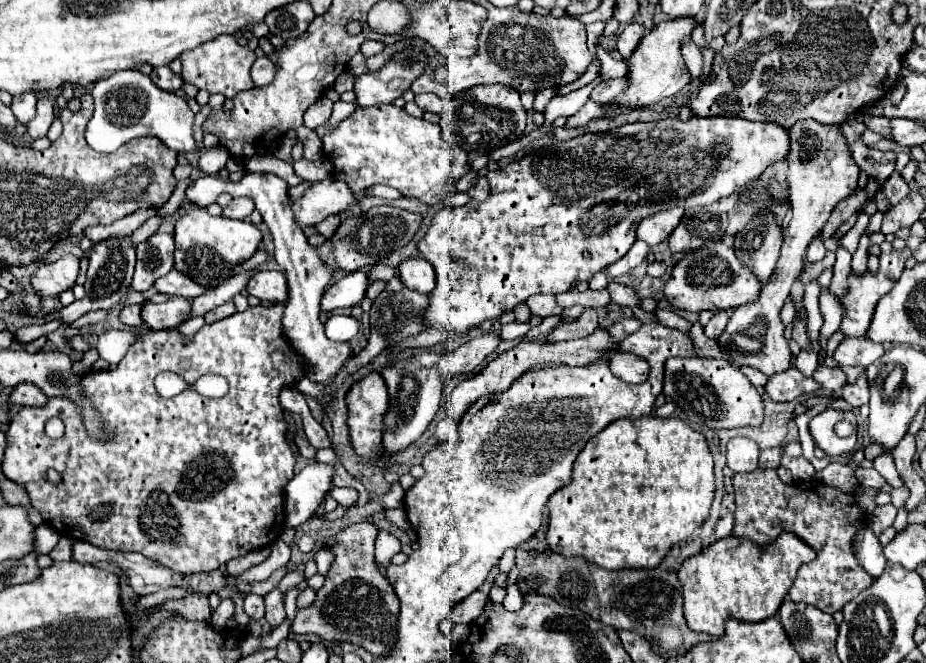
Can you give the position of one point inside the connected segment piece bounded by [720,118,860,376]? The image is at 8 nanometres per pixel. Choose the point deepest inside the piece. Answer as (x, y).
(821, 172)

